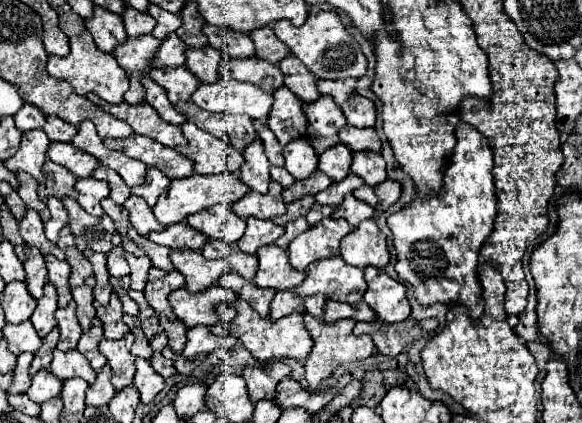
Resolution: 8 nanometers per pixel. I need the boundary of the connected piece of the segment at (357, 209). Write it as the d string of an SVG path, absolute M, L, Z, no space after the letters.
M352 194L344 198L344 202L342 202L342 206L340 206L340 212L342 212L340 216L346 218L350 226L356 226L358 222L362 222L362 220L374 216L374 208L368 206L366 202L356 200Z

